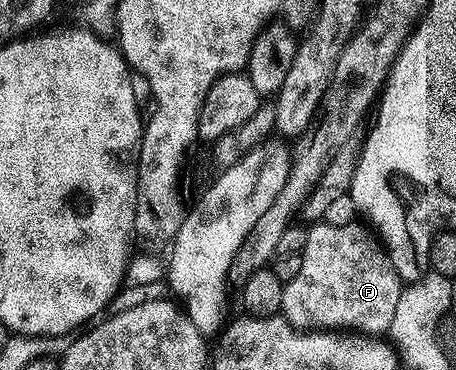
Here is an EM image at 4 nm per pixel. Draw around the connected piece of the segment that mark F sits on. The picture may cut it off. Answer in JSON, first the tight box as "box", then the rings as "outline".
{"box":[281,222,404,338],"outline":[[[314,222],[309,225],[306,245],[301,251],[300,270],[296,278],[284,284],[281,315],[285,316],[292,327],[299,330],[345,330],[367,338],[378,338],[389,333],[392,318],[396,318],[396,302],[400,302],[404,281],[392,266],[390,255],[386,253],[381,239],[376,238],[365,223],[361,223],[334,226]]]}

